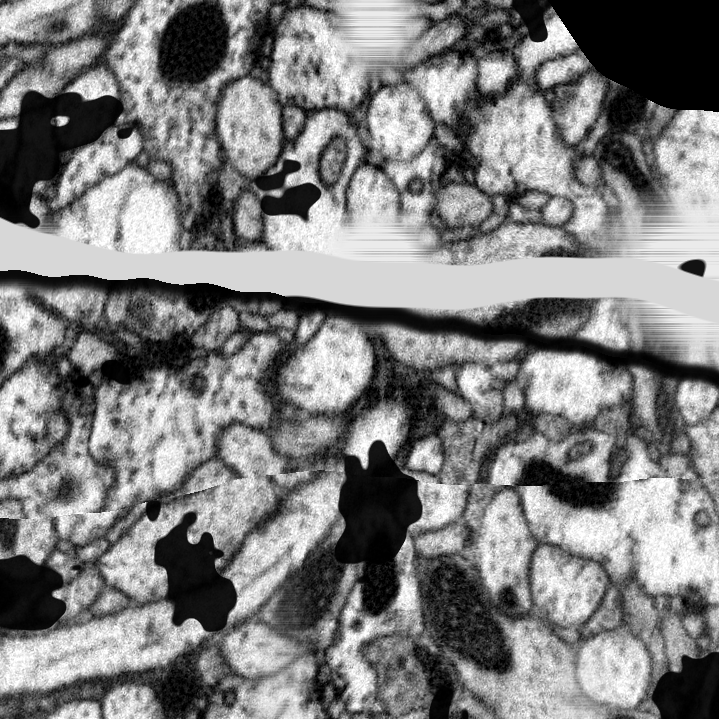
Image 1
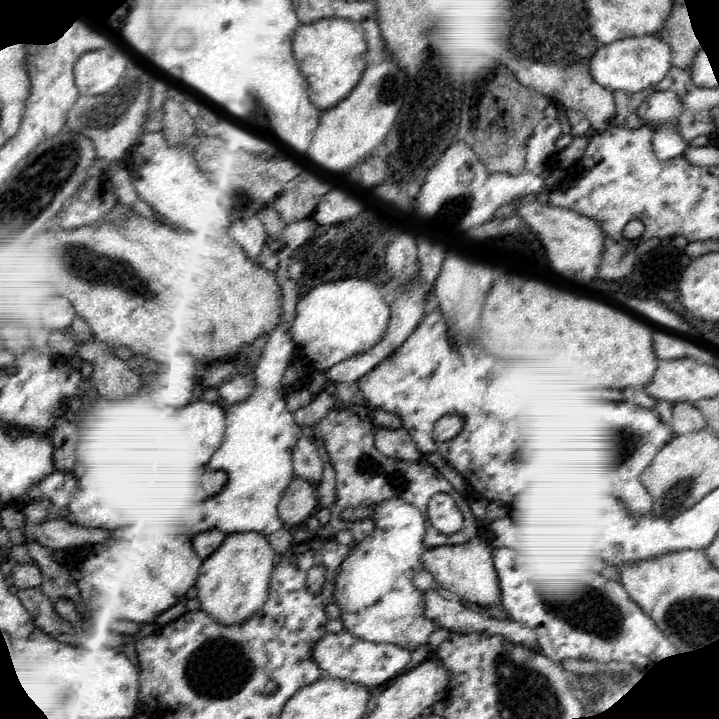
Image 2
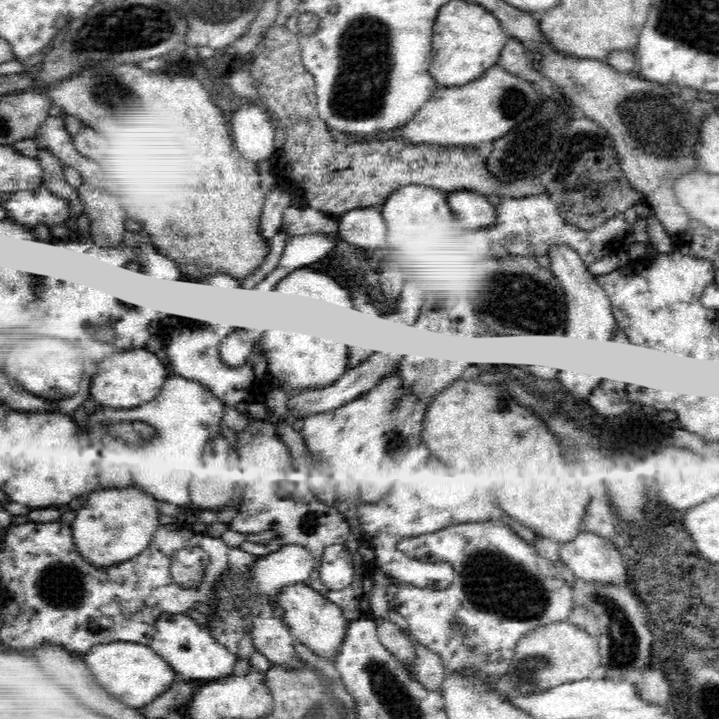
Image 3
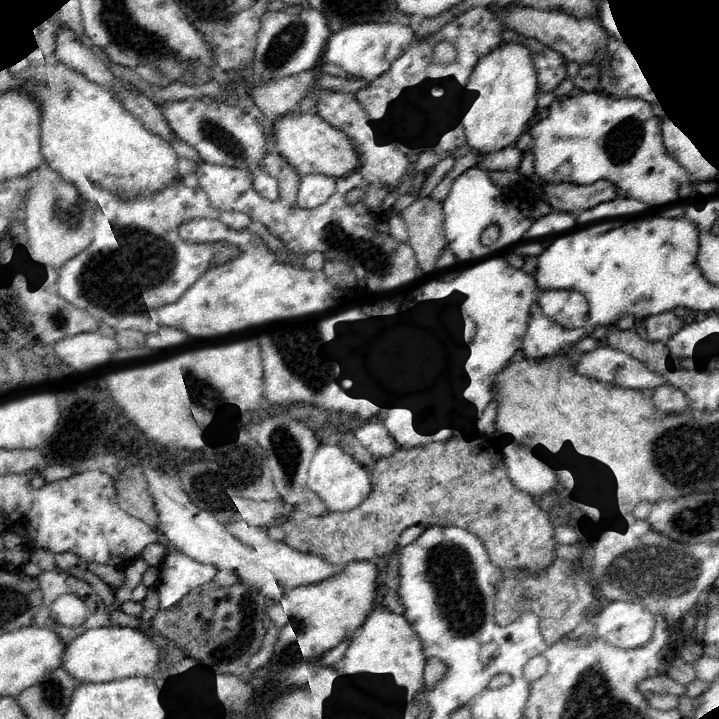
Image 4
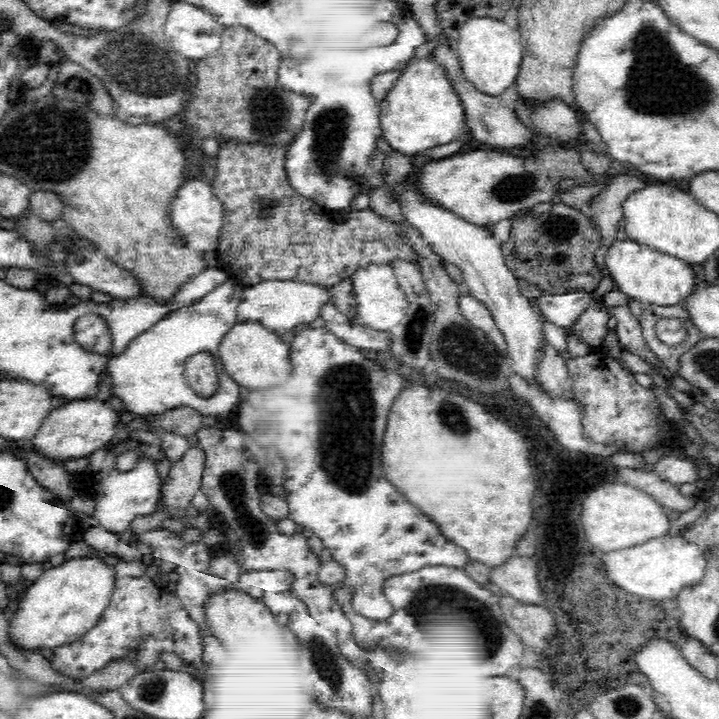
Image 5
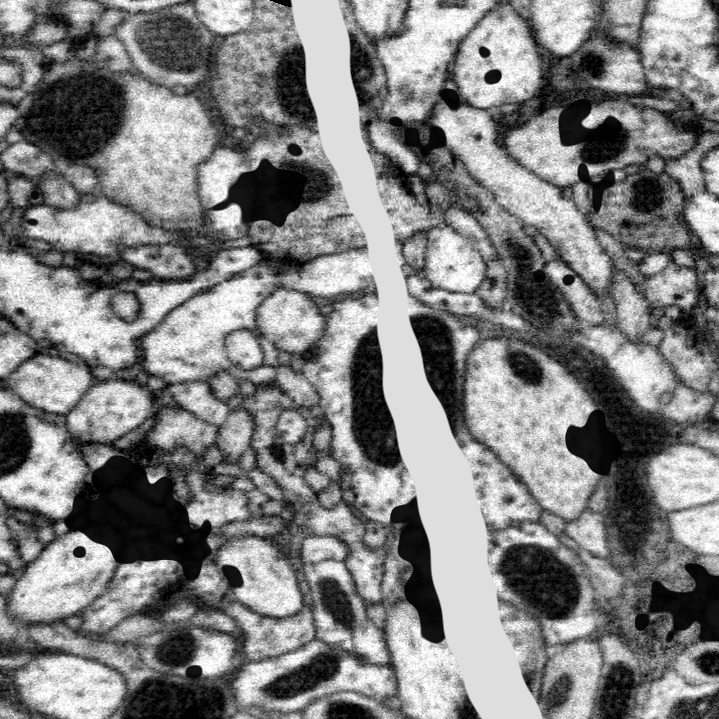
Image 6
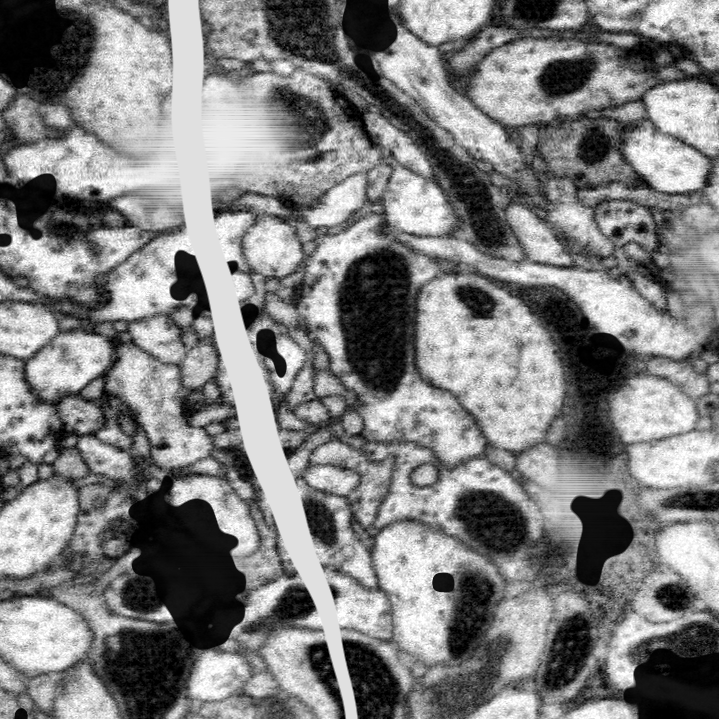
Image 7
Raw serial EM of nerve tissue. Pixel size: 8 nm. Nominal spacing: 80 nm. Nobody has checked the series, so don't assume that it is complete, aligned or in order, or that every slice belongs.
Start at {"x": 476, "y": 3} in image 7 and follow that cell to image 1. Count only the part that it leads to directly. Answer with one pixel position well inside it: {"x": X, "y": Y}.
{"x": 568, "y": 589}

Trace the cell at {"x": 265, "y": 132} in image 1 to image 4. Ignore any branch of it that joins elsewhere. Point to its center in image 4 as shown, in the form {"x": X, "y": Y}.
{"x": 497, "y": 106}

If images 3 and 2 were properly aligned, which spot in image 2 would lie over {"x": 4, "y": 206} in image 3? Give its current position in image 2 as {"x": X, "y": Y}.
{"x": 6, "y": 403}

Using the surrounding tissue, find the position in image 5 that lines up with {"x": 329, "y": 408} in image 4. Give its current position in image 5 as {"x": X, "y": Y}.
{"x": 352, "y": 359}

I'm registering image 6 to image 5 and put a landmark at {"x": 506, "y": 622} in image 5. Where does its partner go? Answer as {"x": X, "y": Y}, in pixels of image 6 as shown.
{"x": 587, "y": 582}

